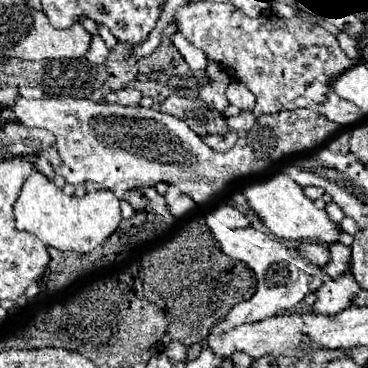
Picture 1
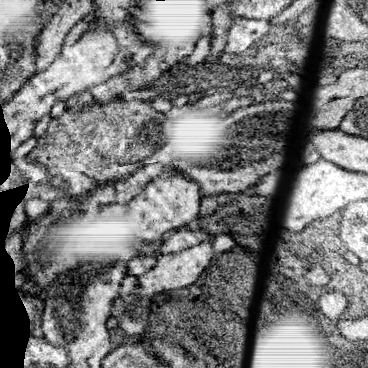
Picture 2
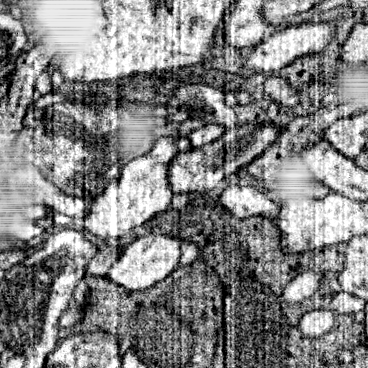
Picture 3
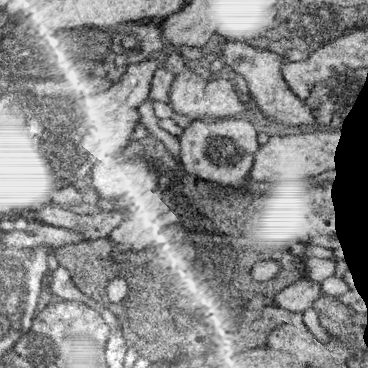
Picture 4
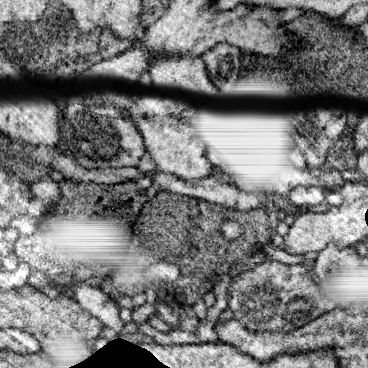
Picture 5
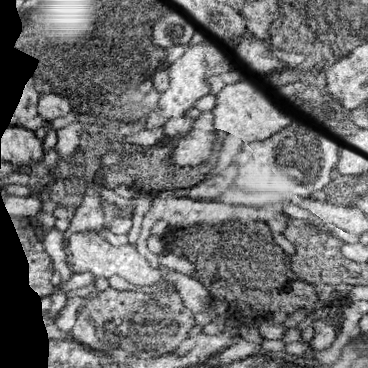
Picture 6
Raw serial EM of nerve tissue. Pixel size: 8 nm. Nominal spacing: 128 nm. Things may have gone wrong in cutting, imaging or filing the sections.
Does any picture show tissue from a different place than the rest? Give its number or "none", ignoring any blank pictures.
none

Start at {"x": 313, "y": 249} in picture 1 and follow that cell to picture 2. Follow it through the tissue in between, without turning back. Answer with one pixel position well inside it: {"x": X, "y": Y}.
{"x": 139, "y": 266}

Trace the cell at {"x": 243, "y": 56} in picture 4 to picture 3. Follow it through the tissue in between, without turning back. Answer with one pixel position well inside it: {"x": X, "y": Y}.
{"x": 330, "y": 168}

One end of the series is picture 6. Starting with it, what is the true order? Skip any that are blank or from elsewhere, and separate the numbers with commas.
6, 5, 4, 3, 2, 1

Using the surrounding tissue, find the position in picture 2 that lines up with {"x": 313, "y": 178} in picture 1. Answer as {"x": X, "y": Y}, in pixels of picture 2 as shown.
{"x": 119, "y": 199}

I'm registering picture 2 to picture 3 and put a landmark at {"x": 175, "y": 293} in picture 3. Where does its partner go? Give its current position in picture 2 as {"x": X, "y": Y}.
{"x": 231, "y": 278}

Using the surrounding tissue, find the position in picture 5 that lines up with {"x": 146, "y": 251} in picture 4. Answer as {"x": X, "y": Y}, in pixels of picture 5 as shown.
{"x": 205, "y": 210}

